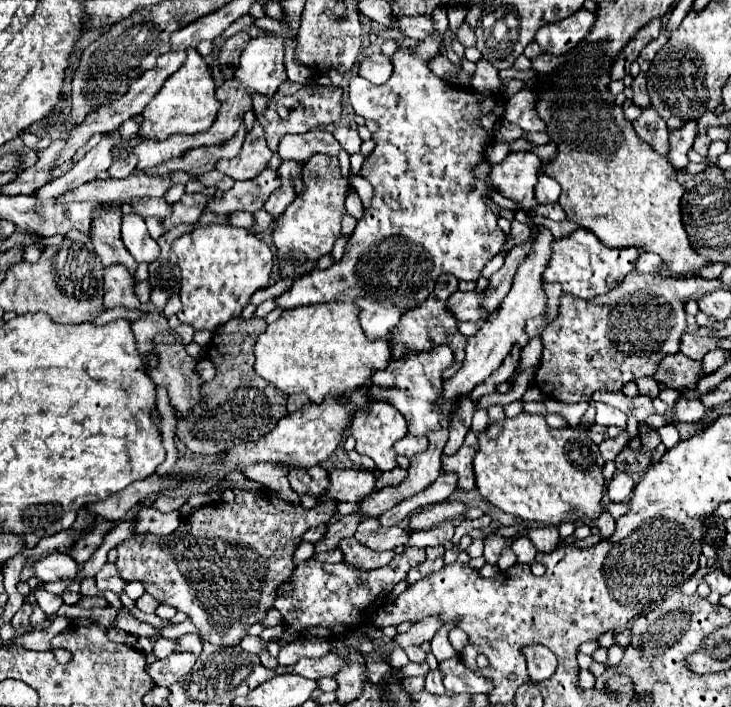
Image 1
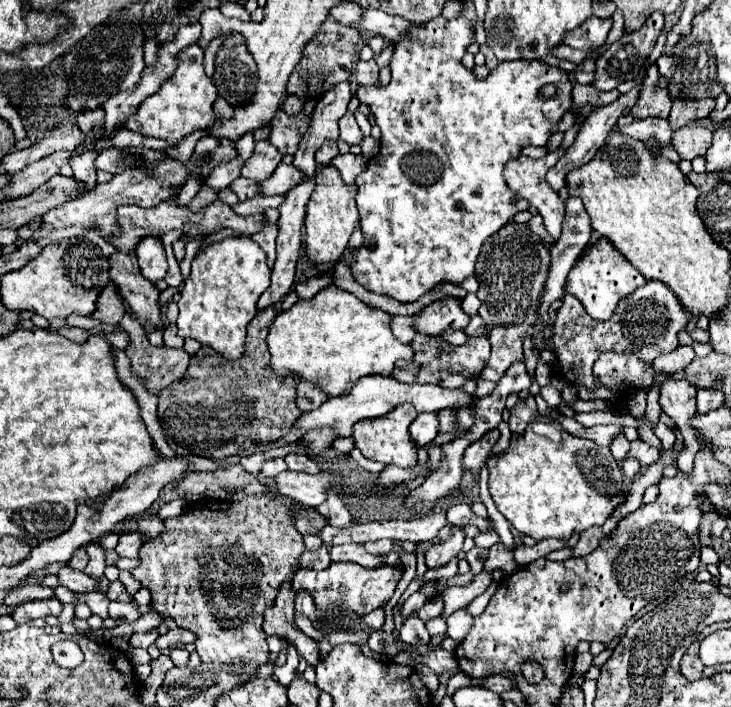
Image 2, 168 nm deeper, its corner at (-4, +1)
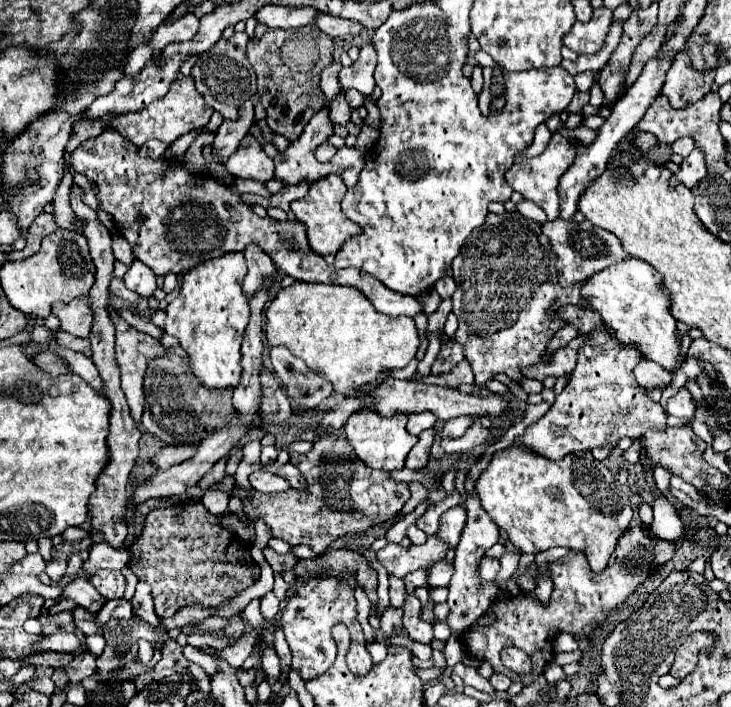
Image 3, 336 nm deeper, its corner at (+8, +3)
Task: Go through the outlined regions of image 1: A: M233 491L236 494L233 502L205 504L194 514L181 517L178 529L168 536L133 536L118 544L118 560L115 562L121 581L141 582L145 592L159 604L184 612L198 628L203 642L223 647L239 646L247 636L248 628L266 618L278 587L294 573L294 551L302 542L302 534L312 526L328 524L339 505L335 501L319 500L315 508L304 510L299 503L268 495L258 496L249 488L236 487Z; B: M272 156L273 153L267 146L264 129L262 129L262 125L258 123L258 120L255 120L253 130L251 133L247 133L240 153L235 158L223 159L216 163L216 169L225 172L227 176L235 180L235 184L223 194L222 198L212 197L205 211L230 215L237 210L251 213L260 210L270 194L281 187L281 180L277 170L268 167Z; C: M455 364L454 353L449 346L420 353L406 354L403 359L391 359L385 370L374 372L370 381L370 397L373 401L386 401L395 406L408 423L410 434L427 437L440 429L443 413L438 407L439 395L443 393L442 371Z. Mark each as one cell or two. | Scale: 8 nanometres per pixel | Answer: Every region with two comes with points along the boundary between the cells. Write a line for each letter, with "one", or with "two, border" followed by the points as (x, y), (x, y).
A: one
B: two, border (267, 167), (251, 179), (235, 181)
C: one

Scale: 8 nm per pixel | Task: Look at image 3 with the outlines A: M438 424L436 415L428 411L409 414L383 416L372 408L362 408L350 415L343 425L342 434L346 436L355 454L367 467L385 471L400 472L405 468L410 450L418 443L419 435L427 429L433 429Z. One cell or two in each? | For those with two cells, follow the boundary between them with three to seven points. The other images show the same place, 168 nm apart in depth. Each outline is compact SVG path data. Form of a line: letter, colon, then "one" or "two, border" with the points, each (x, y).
A: two, border (407, 414), (405, 428), (412, 435), (418, 436)

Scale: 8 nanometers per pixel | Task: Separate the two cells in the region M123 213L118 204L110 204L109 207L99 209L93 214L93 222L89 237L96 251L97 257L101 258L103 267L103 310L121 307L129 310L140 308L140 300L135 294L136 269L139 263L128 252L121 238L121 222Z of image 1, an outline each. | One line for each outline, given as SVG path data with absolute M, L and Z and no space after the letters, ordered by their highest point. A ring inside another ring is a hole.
M110 204L109 207L95 211L89 237L97 257L101 258L103 269L120 264L136 278L139 263L122 242L122 218L123 213L118 204Z
M120 264L103 269L103 310L121 307L129 310L140 308L140 300L135 294L135 278Z

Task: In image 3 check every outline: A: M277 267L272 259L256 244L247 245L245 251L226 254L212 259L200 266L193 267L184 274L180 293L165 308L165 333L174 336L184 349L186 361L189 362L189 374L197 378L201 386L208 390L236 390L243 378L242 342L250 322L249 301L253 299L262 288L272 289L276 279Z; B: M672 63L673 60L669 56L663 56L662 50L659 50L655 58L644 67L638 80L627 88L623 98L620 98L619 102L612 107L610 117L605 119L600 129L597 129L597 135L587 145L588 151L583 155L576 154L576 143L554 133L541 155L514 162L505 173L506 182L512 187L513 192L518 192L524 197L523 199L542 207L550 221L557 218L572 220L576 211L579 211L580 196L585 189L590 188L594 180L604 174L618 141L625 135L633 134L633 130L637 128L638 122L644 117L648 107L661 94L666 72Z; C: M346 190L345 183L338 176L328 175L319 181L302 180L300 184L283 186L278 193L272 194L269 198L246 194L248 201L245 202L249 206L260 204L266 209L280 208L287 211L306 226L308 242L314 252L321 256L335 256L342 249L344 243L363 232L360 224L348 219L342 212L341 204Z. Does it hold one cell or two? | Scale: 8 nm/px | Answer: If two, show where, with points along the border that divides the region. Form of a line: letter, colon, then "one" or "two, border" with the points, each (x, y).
A: two, border (243, 252), (246, 274), (241, 288), (248, 301)
B: two, border (577, 155), (561, 175), (557, 184), (559, 217)
C: two, border (311, 182), (307, 193), (297, 198), (289, 206), (290, 213)

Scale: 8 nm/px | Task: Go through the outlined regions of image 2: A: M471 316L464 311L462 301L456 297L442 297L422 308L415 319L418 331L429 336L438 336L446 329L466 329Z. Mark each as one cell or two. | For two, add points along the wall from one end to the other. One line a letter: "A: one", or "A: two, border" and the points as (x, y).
A: one

